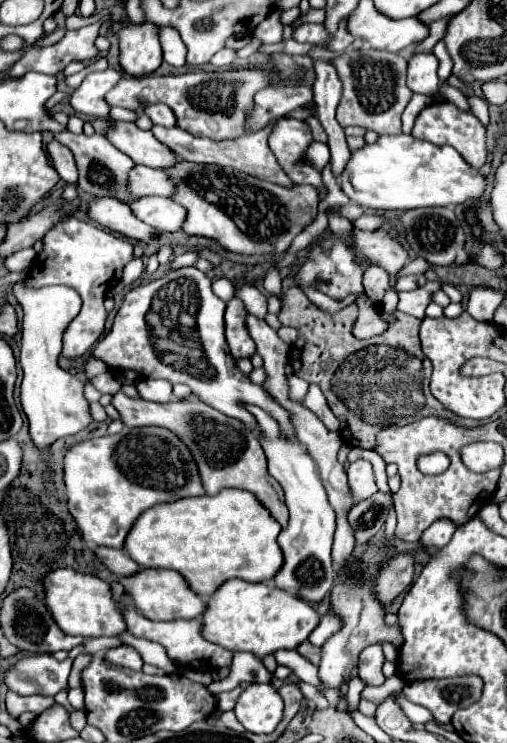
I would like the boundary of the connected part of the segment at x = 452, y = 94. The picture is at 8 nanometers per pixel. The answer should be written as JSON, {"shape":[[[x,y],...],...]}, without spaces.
{"shape":[[[443,83],[443,85],[439,87],[439,93],[441,93],[441,95],[445,95],[445,97],[447,97],[447,101],[455,103],[455,105],[457,105],[457,109],[461,109],[461,111],[471,111],[471,107],[469,107],[469,103],[467,103],[465,95],[463,95],[461,91],[457,91],[455,87],[451,87],[451,85]]]}

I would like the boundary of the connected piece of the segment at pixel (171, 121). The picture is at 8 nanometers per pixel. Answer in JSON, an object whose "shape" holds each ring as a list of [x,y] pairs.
{"shape":[[[159,103],[159,105],[149,105],[149,107],[145,109],[145,115],[149,115],[149,117],[151,117],[151,121],[153,121],[155,125],[173,127],[173,125],[177,123],[175,113],[173,113],[167,105],[163,105],[163,103]]]}

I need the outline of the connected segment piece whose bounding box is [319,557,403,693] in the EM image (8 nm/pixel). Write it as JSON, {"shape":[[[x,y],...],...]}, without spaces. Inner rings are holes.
{"shape":[[[349,557],[345,561],[345,565],[339,567],[337,571],[337,583],[331,589],[331,603],[329,603],[329,613],[335,613],[341,621],[343,621],[343,629],[339,629],[339,633],[333,633],[325,645],[321,647],[321,665],[319,665],[319,693],[323,693],[325,689],[341,689],[343,683],[349,683],[353,677],[359,677],[357,665],[359,665],[359,653],[373,645],[373,643],[381,643],[381,641],[389,641],[389,643],[401,645],[403,636],[399,625],[387,625],[383,615],[383,607],[379,605],[379,601],[375,599],[373,593],[373,583],[367,577],[361,577],[367,573],[367,567],[359,561]]]}

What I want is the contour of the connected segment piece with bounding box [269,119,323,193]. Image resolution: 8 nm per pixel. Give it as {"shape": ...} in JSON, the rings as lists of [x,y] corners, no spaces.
{"shape":[[[279,119],[269,135],[269,147],[281,169],[291,177],[291,181],[311,183],[323,193],[319,169],[305,161],[305,153],[311,143],[311,129],[299,119]]]}

